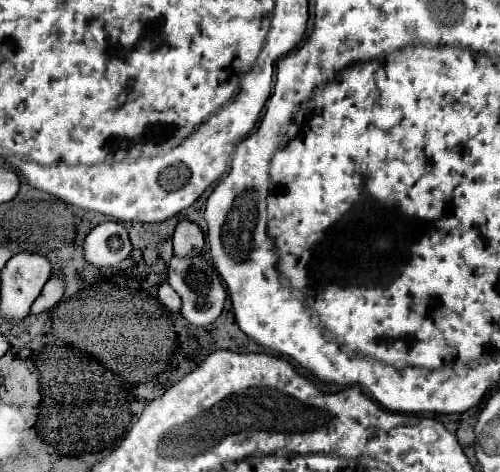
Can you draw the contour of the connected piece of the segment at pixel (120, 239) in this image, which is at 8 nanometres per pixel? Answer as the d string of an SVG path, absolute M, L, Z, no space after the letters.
M119 221L99 223L85 237L85 259L95 267L119 265L131 251L127 229Z

